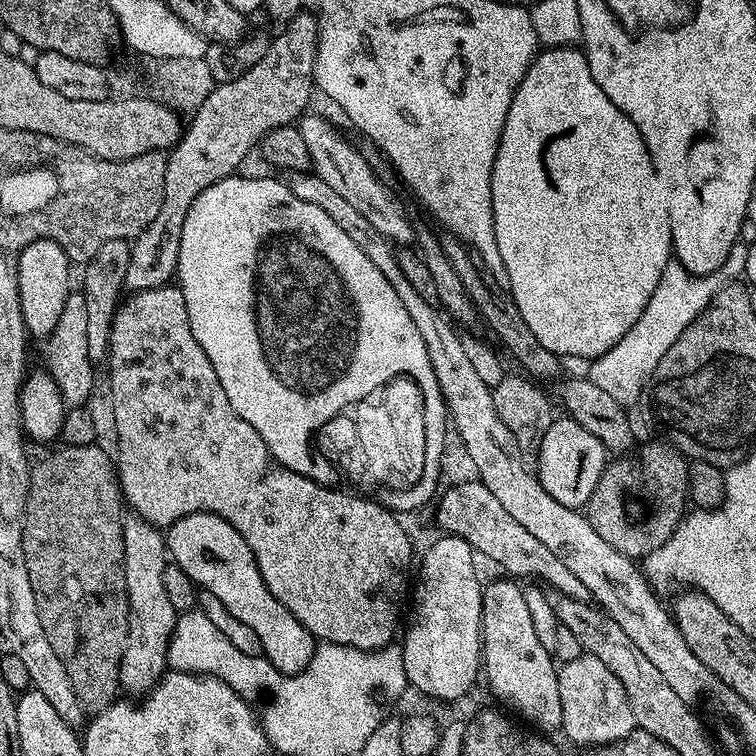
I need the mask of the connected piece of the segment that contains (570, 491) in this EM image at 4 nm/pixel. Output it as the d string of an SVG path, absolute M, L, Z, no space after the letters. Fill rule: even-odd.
M553 419L550 430L546 430L538 453L540 461L534 464L534 468L540 485L544 487L546 494L550 494L550 498L554 498L554 502L583 509L604 473L606 449L602 441L594 438L594 434L590 434L590 430L583 428L578 421L563 419Z

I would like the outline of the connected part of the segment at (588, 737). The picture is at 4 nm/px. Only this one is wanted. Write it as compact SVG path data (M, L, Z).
M587 654L574 658L574 662L560 664L557 678L558 691L562 700L562 732L576 744L599 746L616 744L624 740L631 732L637 731L634 710L622 690L622 682L598 662L598 658Z

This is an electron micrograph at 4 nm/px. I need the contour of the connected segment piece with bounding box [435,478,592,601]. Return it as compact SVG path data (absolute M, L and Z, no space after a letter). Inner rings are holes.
M478 478L452 484L439 493L436 504L436 524L441 533L465 539L474 552L481 551L494 558L498 566L509 577L524 580L544 579L551 591L560 592L572 600L592 600L590 590L558 559L549 548L542 546L530 530L524 529L517 520L502 507L502 502L486 490ZM521 576L521 577L520 577ZM524 579L524 580L523 580Z

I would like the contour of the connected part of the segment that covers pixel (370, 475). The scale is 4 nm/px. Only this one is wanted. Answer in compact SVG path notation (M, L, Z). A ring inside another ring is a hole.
M233 174L225 180L214 182L206 190L202 190L202 194L198 194L198 198L194 198L194 206L190 206L190 214L186 214L186 226L182 226L180 257L176 267L178 286L186 298L186 314L190 318L190 330L194 330L194 338L198 338L198 346L202 346L202 350L206 350L206 358L210 358L210 366L214 366L214 374L218 374L218 382L222 382L222 390L226 390L226 398L230 398L230 406L239 416L246 418L246 422L250 422L250 426L254 426L254 430L258 430L262 442L266 442L270 454L282 467L294 470L294 474L302 474L319 484L332 486L337 483L336 479L338 479L336 468L328 460L322 458L319 452L309 454L308 431L316 424L320 424L322 418L333 419L335 415L339 414L341 405L345 405L348 408L347 420L340 424L350 428L347 430L352 444L349 469L353 471L355 482L358 484L384 484L388 488L396 488L382 497L382 503L384 507L392 509L397 514L405 514L404 512L412 512L415 508L422 507L438 492L436 483L440 480L440 459L444 456L444 435L450 432L450 421L448 408L444 404L438 382L432 378L430 358L426 354L426 342L422 342L422 334L418 334L418 326L414 326L406 306L402 306L402 298L398 298L398 294L394 294L394 286L390 286L386 274L382 274L382 270L378 270L378 266L374 266L374 262L370 262L370 258L366 258L366 254L360 249L358 242L352 241L347 236L346 230L342 230L342 226L338 226L338 222L334 222L334 218L330 218L330 214L326 214L326 210L318 210L318 206L310 206L310 202L302 202L302 198L298 198L298 194L291 192L283 179L255 180L252 176L240 175ZM398 370L412 371L412 376L420 379L422 400L424 400L424 395L428 395L428 426L426 426L426 424L422 424L422 400L420 400L420 392L416 390L418 384L414 388L406 390L412 394L412 400L414 400L414 442L422 440L422 428L424 428L424 436L428 438L428 472L426 478L418 478L416 484L412 484L412 474L406 468L406 464L398 452L398 446L392 446L388 442L388 440L400 440L396 434L396 424L386 416L386 412L378 410L376 404L372 404L371 388L375 384L388 382L389 377L393 377ZM380 446L390 446L390 456L386 454L384 458L382 456L370 458L370 454L366 454L370 450L374 454L376 450L380 450Z

